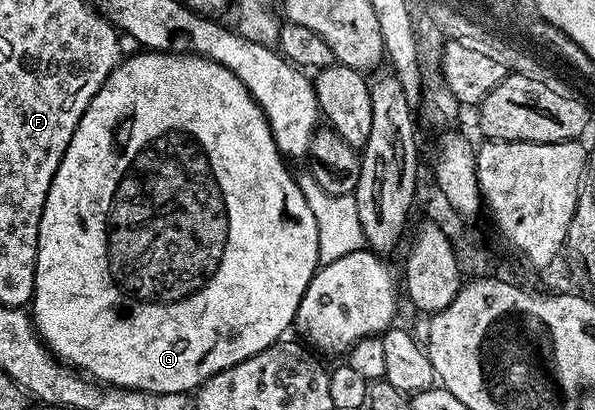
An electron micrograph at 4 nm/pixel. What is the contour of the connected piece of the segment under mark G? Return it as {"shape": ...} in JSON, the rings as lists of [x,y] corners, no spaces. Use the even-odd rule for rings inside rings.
{"shape":[[[139,50],[134,55],[127,55],[119,59],[117,66],[108,74],[102,89],[88,102],[88,110],[80,118],[76,130],[72,134],[72,142],[68,142],[68,150],[48,186],[48,198],[44,202],[44,210],[40,218],[40,230],[38,231],[38,249],[36,250],[36,268],[34,270],[34,298],[32,301],[32,319],[34,329],[43,344],[54,353],[61,363],[101,382],[106,386],[115,388],[135,388],[136,390],[152,390],[153,392],[168,392],[171,390],[196,390],[208,378],[220,374],[220,370],[228,370],[228,366],[236,366],[236,362],[244,362],[244,358],[252,358],[252,354],[260,354],[268,346],[272,346],[278,340],[287,335],[286,327],[295,323],[298,307],[304,298],[304,290],[308,290],[310,280],[318,271],[320,263],[318,260],[317,222],[313,217],[312,209],[305,201],[304,194],[298,185],[295,173],[286,169],[287,161],[282,151],[276,146],[274,135],[270,129],[268,118],[264,110],[252,98],[252,94],[224,66],[212,62],[207,56],[195,56],[192,52],[152,52]]]}

